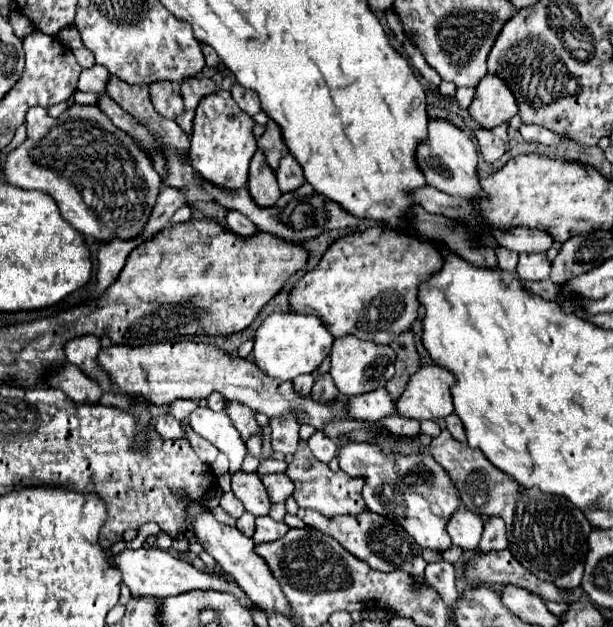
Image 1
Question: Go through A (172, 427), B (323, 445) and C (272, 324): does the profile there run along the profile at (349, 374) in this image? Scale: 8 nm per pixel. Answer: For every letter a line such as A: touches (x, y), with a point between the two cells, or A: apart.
A: apart
B: apart
C: touches (331, 346)

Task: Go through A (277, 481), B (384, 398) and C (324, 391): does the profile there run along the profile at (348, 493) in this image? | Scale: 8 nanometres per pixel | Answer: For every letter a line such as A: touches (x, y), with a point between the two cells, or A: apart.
A: touches (292, 481)
B: apart
C: apart

